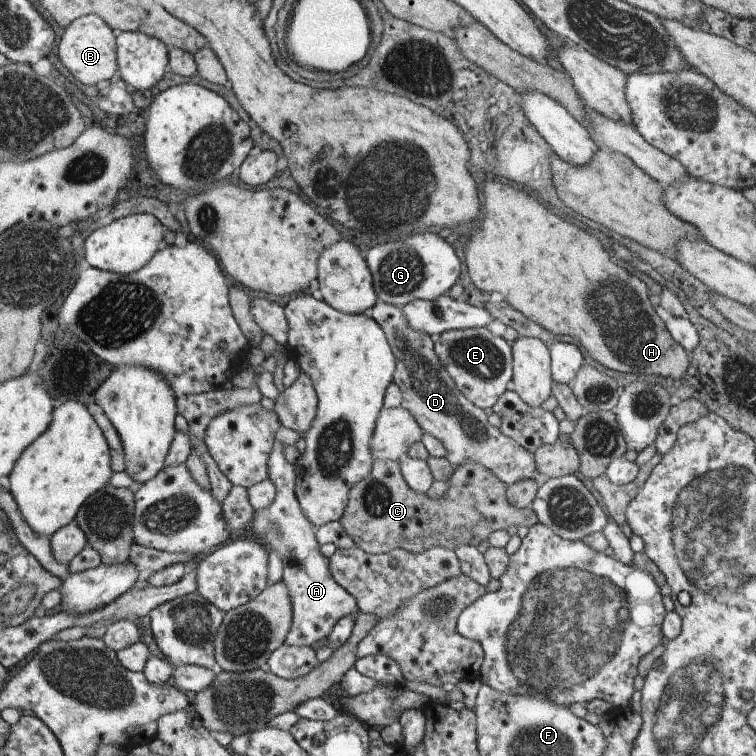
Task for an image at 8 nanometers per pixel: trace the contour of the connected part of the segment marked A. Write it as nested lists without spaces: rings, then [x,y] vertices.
[[[275,440],[274,453],[270,460],[270,479],[274,483],[276,498],[270,506],[257,510],[250,526],[269,551],[282,556],[282,580],[291,590],[294,620],[284,644],[297,647],[311,647],[326,638],[335,624],[345,616],[357,616],[358,601],[355,596],[340,585],[332,576],[330,560],[320,552],[316,525],[304,516],[300,508],[296,487],[298,486],[295,465],[288,462],[283,454],[282,442]]]

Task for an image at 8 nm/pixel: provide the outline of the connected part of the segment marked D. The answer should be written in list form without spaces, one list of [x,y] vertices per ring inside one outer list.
[[[378,300],[365,312],[376,320],[387,335],[394,349],[398,366],[395,372],[396,384],[402,392],[402,405],[415,416],[423,432],[438,438],[446,448],[446,458],[455,468],[464,462],[478,462],[491,469],[504,484],[514,484],[520,480],[535,480],[539,475],[535,454],[522,448],[518,442],[508,438],[502,431],[488,422],[488,416],[473,405],[456,388],[454,379],[441,365],[435,352],[435,343],[424,332],[412,328],[400,307]]]

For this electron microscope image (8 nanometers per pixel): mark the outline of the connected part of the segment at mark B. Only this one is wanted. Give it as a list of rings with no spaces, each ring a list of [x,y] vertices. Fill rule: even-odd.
[[[98,14],[79,17],[65,28],[58,44],[58,58],[82,84],[98,84],[112,78],[116,74],[116,44],[111,26]]]

